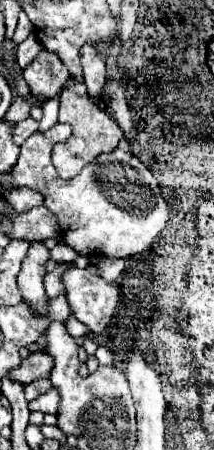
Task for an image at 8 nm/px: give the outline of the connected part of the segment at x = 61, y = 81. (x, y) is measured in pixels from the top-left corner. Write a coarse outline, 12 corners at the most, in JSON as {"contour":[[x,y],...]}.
{"contour":[[47,49],[23,69],[31,93],[57,97],[69,73]]}

